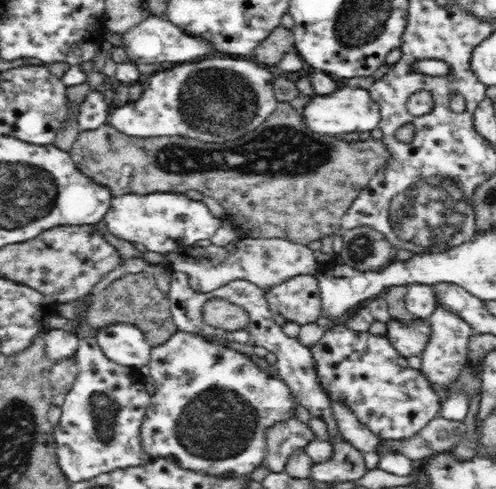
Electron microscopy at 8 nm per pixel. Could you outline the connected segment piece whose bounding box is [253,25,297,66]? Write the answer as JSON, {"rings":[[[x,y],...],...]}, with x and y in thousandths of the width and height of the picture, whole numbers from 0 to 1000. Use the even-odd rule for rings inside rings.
{"rings":[[[558,53],[512,98],[512,119],[530,131],[560,133],[577,106],[599,106],[593,67],[573,53]]]}

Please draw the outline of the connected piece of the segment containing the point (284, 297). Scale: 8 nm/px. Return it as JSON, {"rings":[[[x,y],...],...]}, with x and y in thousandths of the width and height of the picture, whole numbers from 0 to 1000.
{"rings":[[[603,560],[530,593],[542,632],[599,665],[637,658],[647,646],[645,595],[631,562]]]}

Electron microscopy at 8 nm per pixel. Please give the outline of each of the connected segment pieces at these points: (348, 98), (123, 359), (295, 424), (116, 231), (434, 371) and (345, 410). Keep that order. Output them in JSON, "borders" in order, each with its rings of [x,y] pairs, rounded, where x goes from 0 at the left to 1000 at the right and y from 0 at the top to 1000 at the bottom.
{"borders":[[[[685,178],[677,188],[659,194],[635,194],[611,225],[611,241],[629,272],[677,278],[692,272],[748,270],[764,262],[768,245],[766,217],[748,200],[738,182]]],[[[234,658],[198,673],[192,689],[208,722],[234,744],[280,755],[302,740],[308,708],[276,667]]],[[[597,855],[540,871],[536,875],[536,933],[532,935],[536,957],[544,967],[573,965],[585,930],[637,898],[637,885]]],[[[317,391],[315,395],[286,399],[248,397],[246,401],[226,403],[218,434],[208,446],[214,466],[234,487],[266,499],[272,495],[286,499],[302,515],[333,521],[361,507],[389,503],[399,493],[425,489],[435,479],[435,470],[444,466],[444,454],[450,448],[462,454],[462,446],[454,446],[454,440],[446,446],[427,440],[419,423],[411,419],[411,413],[375,405],[371,395],[363,397],[361,393],[345,391]]],[[[879,618],[871,646],[861,652],[869,667],[869,695],[861,712],[851,720],[851,742],[845,755],[871,796],[907,798],[919,779],[925,779],[935,748],[946,740],[944,691],[952,687],[950,667],[919,638],[895,630]]],[[[669,816],[667,836],[679,867],[677,879],[685,881],[688,892],[710,912],[730,924],[754,924],[760,918],[770,898],[728,865],[698,824]]]]}

